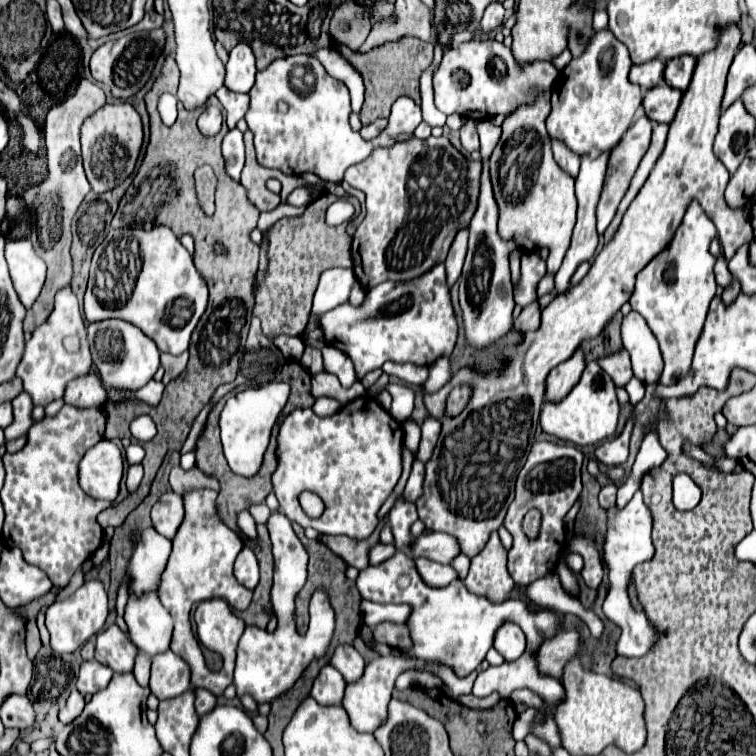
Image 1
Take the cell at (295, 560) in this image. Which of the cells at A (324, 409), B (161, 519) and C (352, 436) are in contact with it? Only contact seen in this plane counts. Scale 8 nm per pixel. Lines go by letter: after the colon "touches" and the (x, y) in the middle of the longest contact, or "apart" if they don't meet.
A: apart
B: apart
C: touches (286, 515)

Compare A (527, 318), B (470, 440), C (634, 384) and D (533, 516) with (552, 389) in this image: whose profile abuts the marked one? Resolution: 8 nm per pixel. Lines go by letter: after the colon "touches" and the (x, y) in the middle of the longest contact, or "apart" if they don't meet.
A: apart
B: touches (551, 369)
C: apart
D: apart

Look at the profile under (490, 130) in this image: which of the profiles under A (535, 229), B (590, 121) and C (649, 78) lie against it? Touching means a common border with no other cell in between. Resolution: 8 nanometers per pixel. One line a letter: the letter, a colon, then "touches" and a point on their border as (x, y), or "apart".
A: touches (497, 144)
B: apart
C: apart

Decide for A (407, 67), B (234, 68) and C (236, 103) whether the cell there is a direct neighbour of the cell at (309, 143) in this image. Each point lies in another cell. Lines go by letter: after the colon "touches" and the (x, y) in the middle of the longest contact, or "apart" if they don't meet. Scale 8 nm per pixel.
A: touches (401, 96)
B: touches (254, 82)
C: touches (249, 105)

